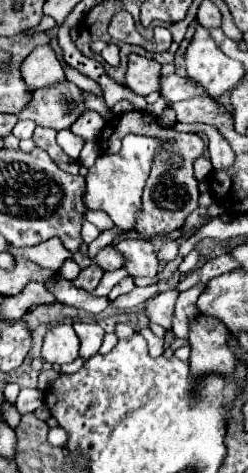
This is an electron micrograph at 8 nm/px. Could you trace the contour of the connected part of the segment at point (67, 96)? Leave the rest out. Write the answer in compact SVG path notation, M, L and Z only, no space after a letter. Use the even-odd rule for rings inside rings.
M71 81L47 89L35 89L31 103L19 113L19 119L31 119L41 127L67 129L85 111L81 89Z

